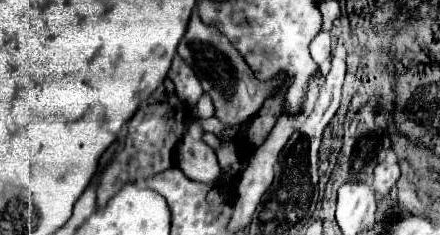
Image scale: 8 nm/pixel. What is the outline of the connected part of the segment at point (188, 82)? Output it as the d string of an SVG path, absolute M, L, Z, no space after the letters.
M178 54L172 60L168 78L174 82L176 94L180 96L180 100L184 100L190 108L194 108L202 96L202 86L200 86L200 80L196 78L196 74L192 74L192 68Z

